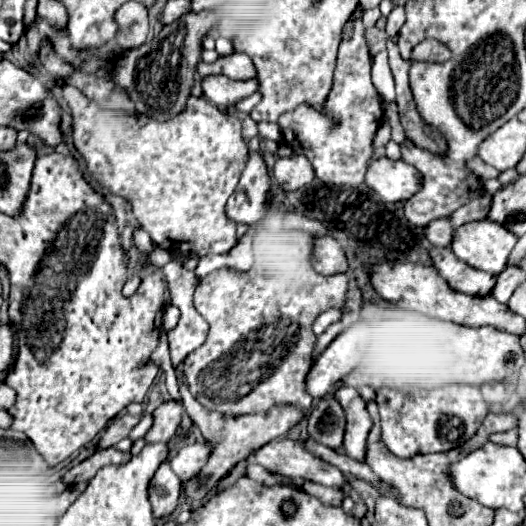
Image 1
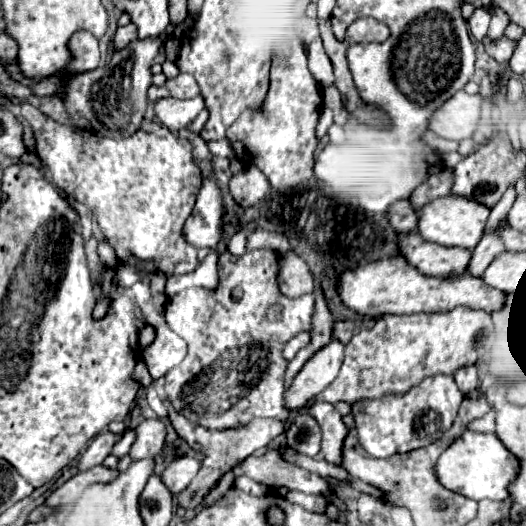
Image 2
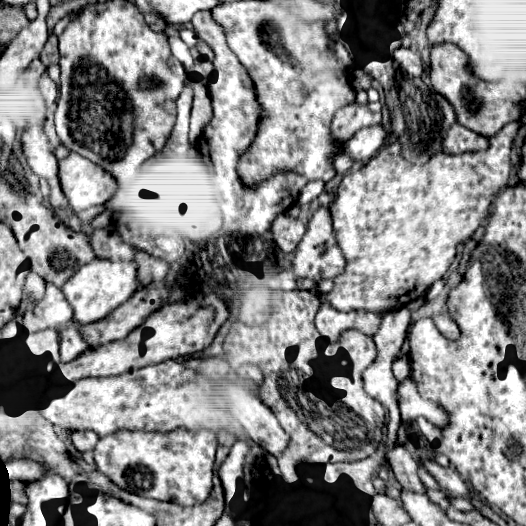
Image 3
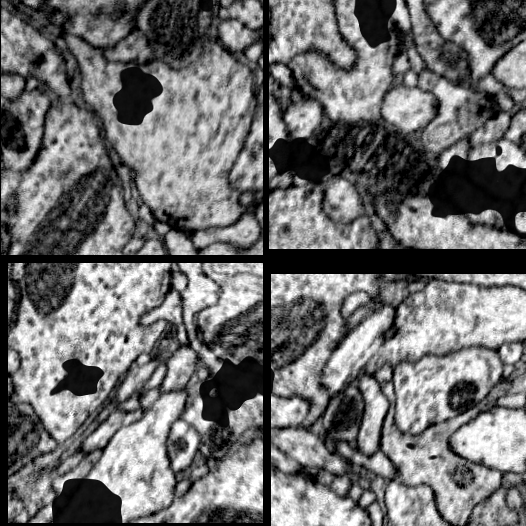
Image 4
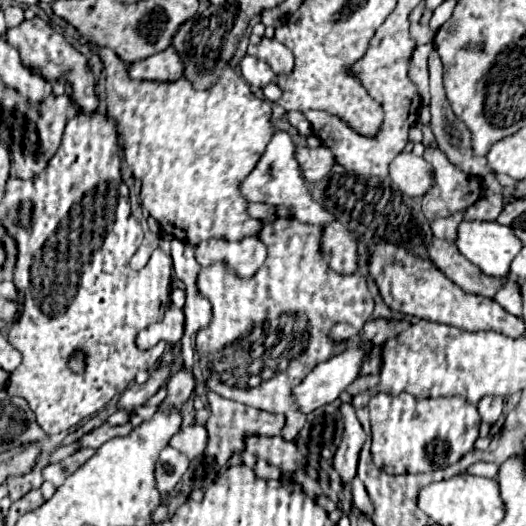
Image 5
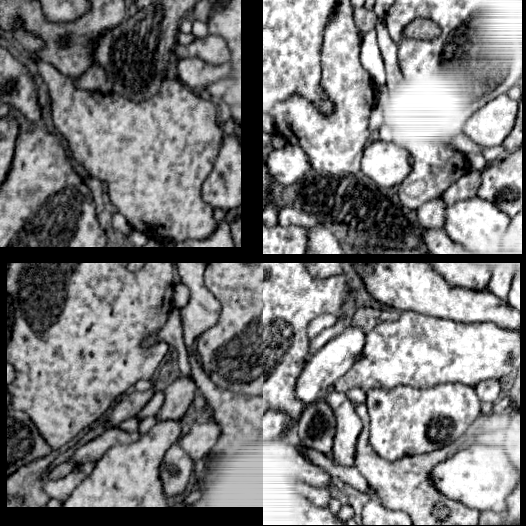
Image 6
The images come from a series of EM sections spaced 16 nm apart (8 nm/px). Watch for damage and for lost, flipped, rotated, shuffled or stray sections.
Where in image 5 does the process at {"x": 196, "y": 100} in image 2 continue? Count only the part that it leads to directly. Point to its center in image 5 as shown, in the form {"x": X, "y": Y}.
{"x": 257, "y": 73}

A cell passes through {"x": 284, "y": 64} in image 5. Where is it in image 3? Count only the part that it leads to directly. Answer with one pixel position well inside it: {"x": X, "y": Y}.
{"x": 347, "y": 121}

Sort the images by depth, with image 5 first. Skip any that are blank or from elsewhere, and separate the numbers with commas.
5, 3, 4, 6, 1, 2

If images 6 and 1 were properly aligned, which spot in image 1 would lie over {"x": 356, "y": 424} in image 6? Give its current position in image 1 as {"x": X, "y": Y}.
{"x": 367, "y": 420}

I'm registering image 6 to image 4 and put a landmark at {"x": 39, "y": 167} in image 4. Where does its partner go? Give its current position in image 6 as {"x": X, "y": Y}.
{"x": 7, "y": 189}

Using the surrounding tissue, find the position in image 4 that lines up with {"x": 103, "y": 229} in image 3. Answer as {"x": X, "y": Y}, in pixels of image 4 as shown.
{"x": 500, "y": 111}

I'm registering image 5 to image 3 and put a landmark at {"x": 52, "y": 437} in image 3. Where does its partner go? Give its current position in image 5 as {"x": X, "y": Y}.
{"x": 520, "y": 408}

